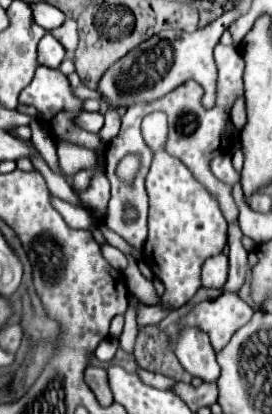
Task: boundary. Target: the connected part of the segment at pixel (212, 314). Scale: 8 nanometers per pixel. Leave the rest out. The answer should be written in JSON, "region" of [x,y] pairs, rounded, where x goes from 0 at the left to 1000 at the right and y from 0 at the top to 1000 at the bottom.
{"region":[[[820,708],[783,727],[717,732],[651,785],[702,785],[768,809],[790,853],[835,833],[857,807],[926,768],[930,746],[879,713]]]}

